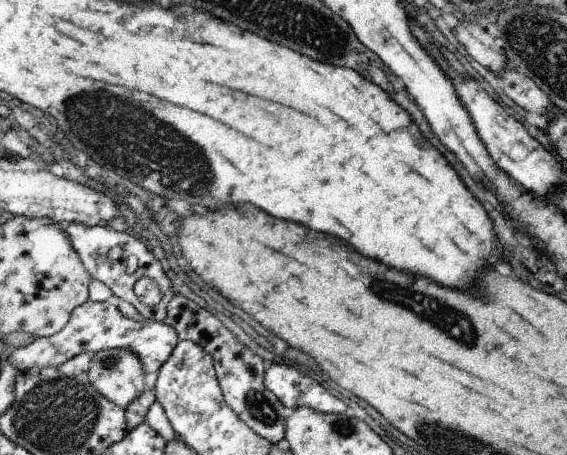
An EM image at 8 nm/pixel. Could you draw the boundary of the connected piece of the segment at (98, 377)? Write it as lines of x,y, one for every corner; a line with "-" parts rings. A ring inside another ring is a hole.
127,348
101,350
92,355
89,377
97,391
125,411
147,389
140,355

